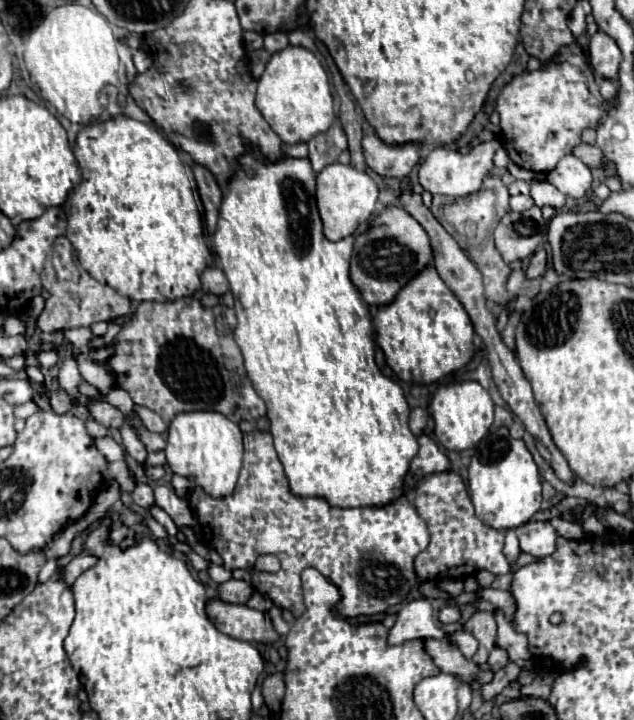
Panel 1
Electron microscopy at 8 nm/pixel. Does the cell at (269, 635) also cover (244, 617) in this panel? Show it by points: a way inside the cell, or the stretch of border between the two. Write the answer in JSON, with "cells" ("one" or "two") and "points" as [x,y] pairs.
{"cells":"one","points":[[257,623]]}

